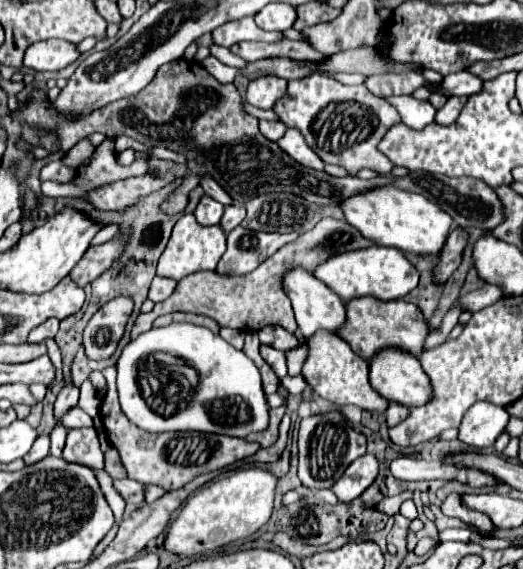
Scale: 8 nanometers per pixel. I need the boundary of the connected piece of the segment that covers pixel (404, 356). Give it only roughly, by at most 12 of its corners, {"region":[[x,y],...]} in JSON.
{"region":[[378,350],[370,384],[386,400],[422,406],[432,396],[418,358]]}

